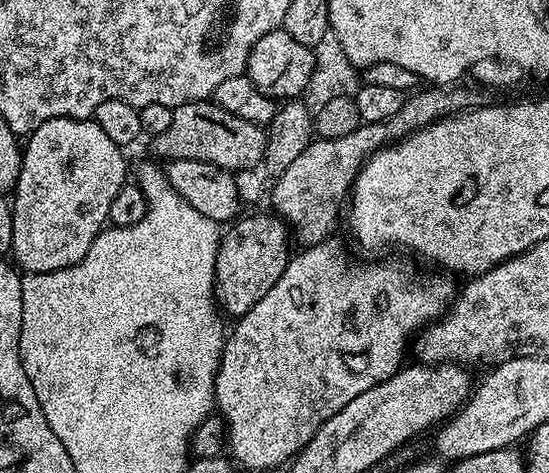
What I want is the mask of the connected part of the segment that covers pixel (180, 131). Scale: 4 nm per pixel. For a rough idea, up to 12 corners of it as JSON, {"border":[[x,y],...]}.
{"border":[[205,99],[151,138],[168,161],[237,171],[263,162],[261,126]]}

